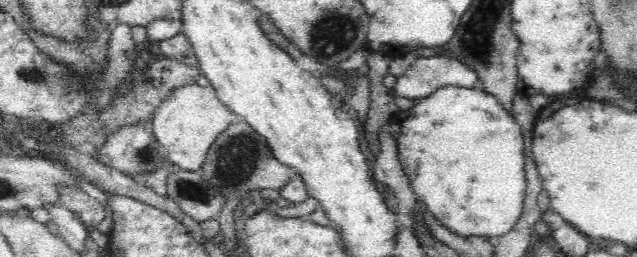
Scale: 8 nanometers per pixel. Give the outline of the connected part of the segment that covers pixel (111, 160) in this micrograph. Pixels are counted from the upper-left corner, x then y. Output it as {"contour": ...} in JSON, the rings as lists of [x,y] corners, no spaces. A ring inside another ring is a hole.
{"contour":[[[156,113],[150,117],[150,124],[148,124],[148,121],[137,121],[136,124],[123,126],[110,134],[106,138],[106,142],[97,149],[93,159],[101,165],[105,165],[105,167],[122,172],[131,179],[136,179],[138,175],[148,177],[149,173],[164,167],[168,163],[168,151],[158,142],[154,133],[148,131],[148,125],[152,125],[154,117],[156,117]]]}

